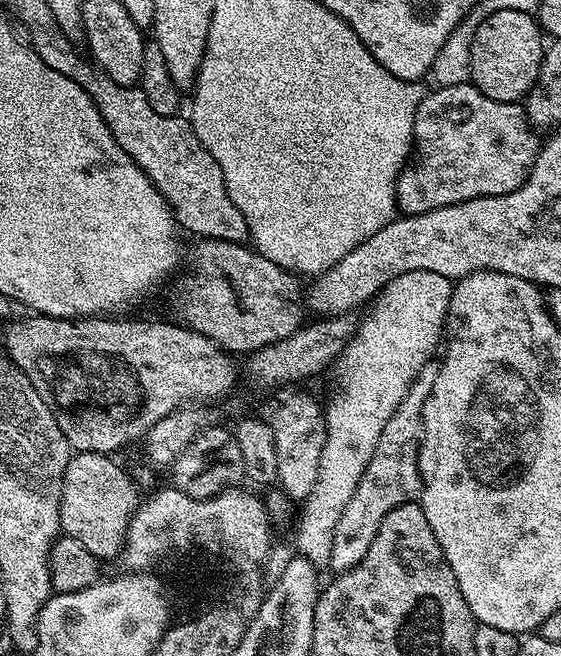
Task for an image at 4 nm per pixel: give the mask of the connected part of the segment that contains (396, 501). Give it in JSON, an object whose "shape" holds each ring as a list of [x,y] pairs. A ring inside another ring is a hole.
{"shape":[[[433,358],[414,378],[414,382],[406,390],[406,398],[398,402],[398,410],[386,422],[382,435],[378,438],[378,446],[374,446],[374,458],[366,466],[358,486],[354,486],[354,494],[350,502],[346,502],[346,510],[342,510],[342,518],[338,518],[338,526],[334,526],[334,547],[330,550],[327,567],[339,574],[358,566],[362,558],[366,558],[366,550],[370,550],[370,542],[374,542],[374,534],[378,534],[378,526],[382,526],[382,518],[403,504],[410,504],[420,499],[424,483],[420,477],[420,437],[424,426],[424,407],[426,398],[434,390],[434,378],[438,378],[440,360]]]}

